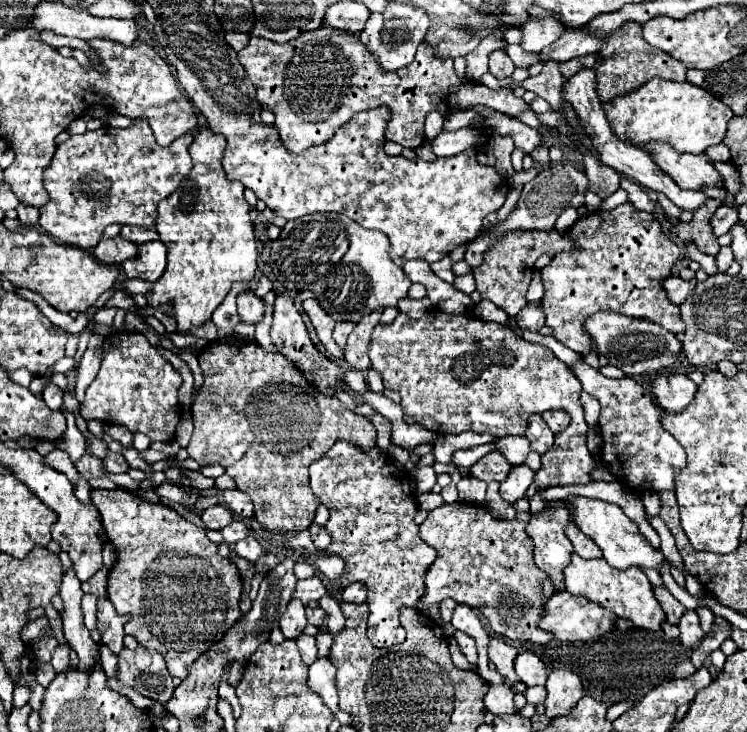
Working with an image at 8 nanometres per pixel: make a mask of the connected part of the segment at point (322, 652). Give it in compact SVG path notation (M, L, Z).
M319 632L315 636L315 640L317 640L317 656L327 656L331 642L333 642L333 636L329 632Z

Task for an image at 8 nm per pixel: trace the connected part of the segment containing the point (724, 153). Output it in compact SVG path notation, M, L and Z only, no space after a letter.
M725 144L711 146L711 148L707 148L707 152L705 152L705 154L709 156L709 160L711 160L711 162L717 162L717 160L727 162L727 160L729 160L729 150L727 150L727 146L725 146Z

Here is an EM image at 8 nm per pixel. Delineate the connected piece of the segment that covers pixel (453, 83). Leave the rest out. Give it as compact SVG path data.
M327 26L303 32L303 36L287 44L251 36L249 46L239 52L239 60L257 88L261 106L273 110L277 118L273 126L291 152L303 152L309 146L323 144L353 114L377 106L391 108L393 118L389 120L385 136L405 148L419 148L425 142L423 124L431 110L440 110L448 117L455 110L481 104L501 114L517 116L529 108L509 88L491 90L475 80L459 78L453 68L453 58L435 56L427 42L419 44L419 52L411 64L395 72L383 72L355 34Z

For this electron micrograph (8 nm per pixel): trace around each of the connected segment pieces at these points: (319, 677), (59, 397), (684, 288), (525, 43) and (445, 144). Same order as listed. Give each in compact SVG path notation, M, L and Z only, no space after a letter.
M317 658L309 666L307 684L313 692L317 692L323 698L323 702L331 708L331 712L335 712L339 708L337 706L337 688L335 688L335 666L327 658Z
M49 384L43 392L43 400L51 410L59 410L59 406L63 404L63 390L55 384Z
M671 274L671 276L667 276L667 280L663 280L663 288L665 288L669 300L671 300L673 304L677 304L677 306L679 306L681 302L685 302L685 298L687 298L689 292L695 288L695 284L697 284L697 280L687 282L687 280L681 280L677 274Z
M531 18L525 26L523 26L523 38L521 38L521 48L525 52L539 53L541 48L548 47L553 44L553 40L557 36L563 34L563 26L559 26L559 22L555 18Z
M459 128L455 132L441 132L433 142L429 142L437 156L455 156L467 148L477 148L483 144L483 130L477 128Z

